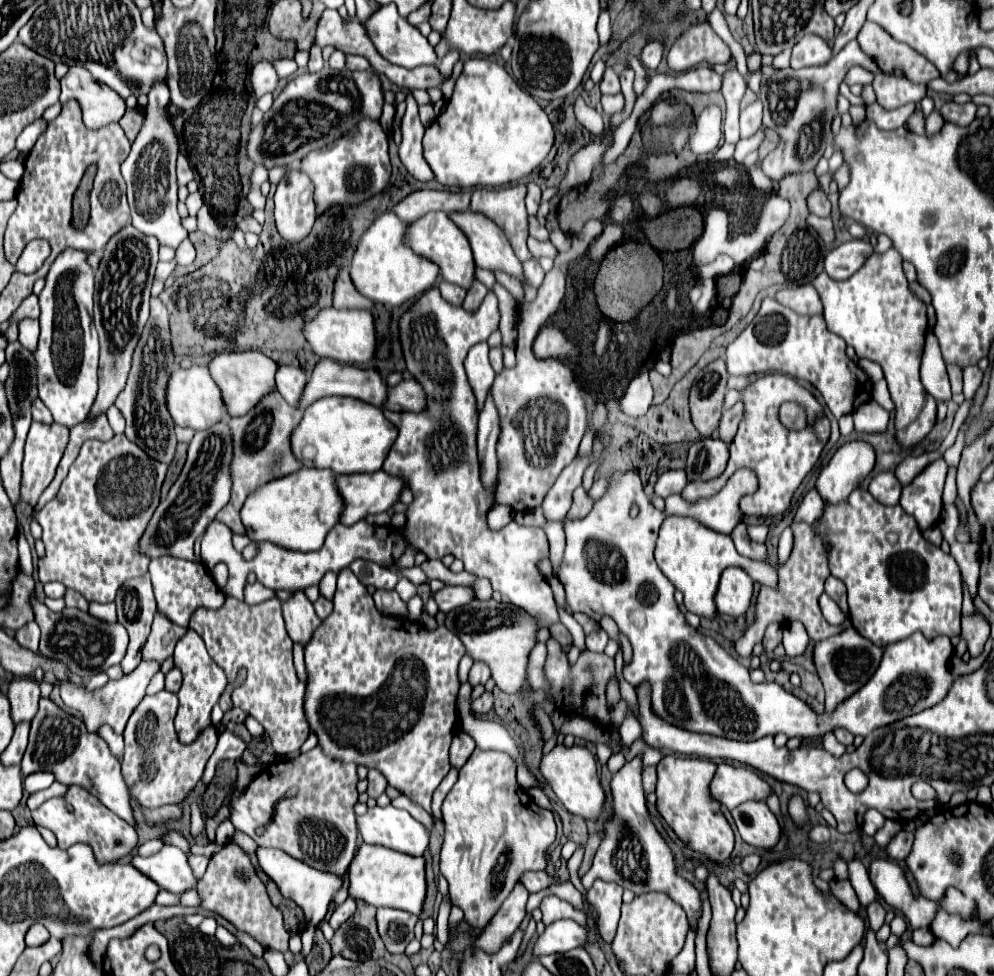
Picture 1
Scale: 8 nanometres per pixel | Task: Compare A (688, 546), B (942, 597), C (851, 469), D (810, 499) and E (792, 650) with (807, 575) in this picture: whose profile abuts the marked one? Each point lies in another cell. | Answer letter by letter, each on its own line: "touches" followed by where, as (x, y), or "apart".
A: touches (772, 585)
B: touches (827, 543)
C: apart
D: touches (802, 522)
E: touches (802, 624)

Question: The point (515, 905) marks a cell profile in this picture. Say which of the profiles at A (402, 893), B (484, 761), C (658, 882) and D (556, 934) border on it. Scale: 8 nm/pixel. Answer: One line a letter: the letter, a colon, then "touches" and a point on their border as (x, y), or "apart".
A: apart
B: touches (500, 905)
C: apart
D: apart

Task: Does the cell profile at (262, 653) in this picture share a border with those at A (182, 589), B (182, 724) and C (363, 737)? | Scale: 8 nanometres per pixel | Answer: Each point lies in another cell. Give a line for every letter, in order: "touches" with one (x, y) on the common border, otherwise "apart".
A: touches (206, 607)
B: touches (208, 653)
C: touches (303, 708)

